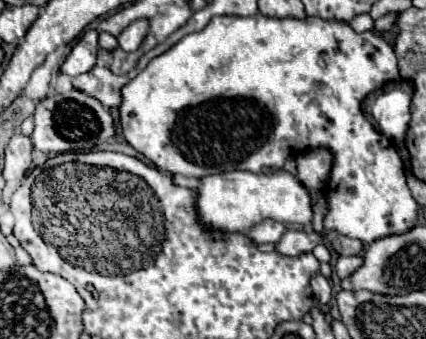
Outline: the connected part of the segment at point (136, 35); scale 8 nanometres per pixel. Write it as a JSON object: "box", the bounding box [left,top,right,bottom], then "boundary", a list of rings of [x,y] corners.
{"box":[118,19,148,51],"boundary":[[[136,19],[118,35],[118,43],[124,51],[136,51],[142,45],[146,33],[148,33],[148,21]]]}

